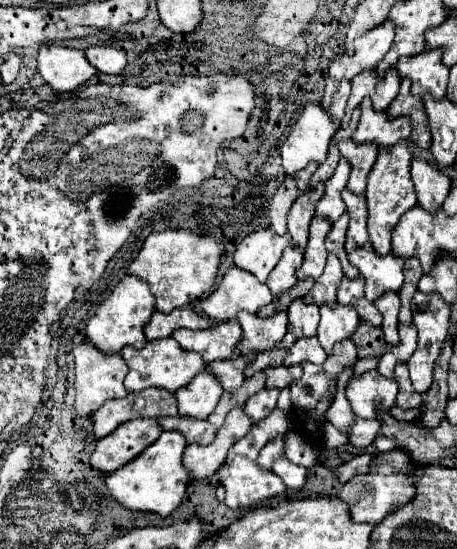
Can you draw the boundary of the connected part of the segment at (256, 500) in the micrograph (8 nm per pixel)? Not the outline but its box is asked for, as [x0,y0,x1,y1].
[222,456,286,508]

